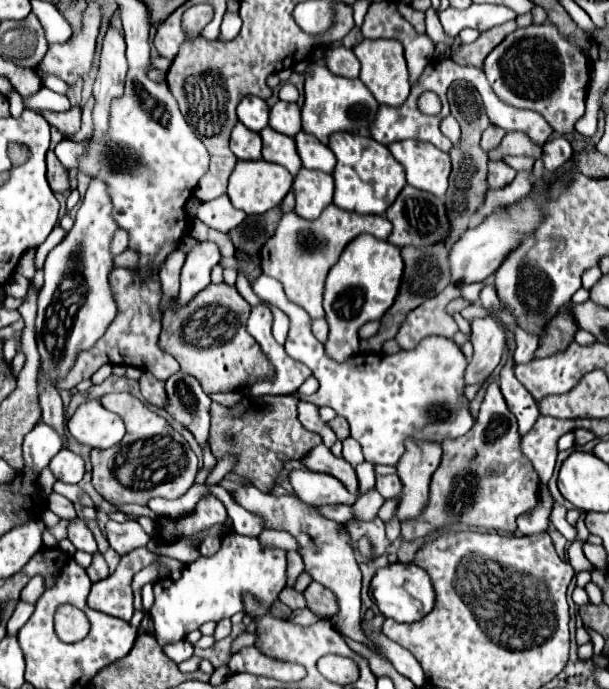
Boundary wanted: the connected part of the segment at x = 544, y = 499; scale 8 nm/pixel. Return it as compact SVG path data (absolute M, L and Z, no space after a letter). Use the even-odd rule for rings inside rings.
M541 484L539 488L539 506L535 508L535 512L529 512L525 516L517 518L517 528L521 534L531 536L531 534L541 534L549 528L549 510L551 510L551 496L545 484Z

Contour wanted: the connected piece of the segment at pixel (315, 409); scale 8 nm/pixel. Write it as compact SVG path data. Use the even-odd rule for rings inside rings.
M299 402L299 422L311 430L311 432L317 432L321 438L323 438L323 444L327 448L333 446L333 442L337 440L335 432L329 428L327 422L323 422L319 418L319 406L311 404L311 402Z

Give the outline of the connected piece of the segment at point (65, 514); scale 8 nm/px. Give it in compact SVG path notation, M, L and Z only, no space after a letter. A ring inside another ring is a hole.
M51 492L47 506L49 506L51 512L55 512L55 514L57 514L59 518L63 518L63 520L73 520L73 518L77 516L77 514L75 514L75 508L73 508L73 502L67 500L67 498L61 496L61 494Z

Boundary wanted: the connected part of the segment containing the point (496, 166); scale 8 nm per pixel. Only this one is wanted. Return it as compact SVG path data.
M489 160L489 174L487 174L487 182L491 188L503 188L505 184L509 184L515 178L515 170L505 164L503 160Z

